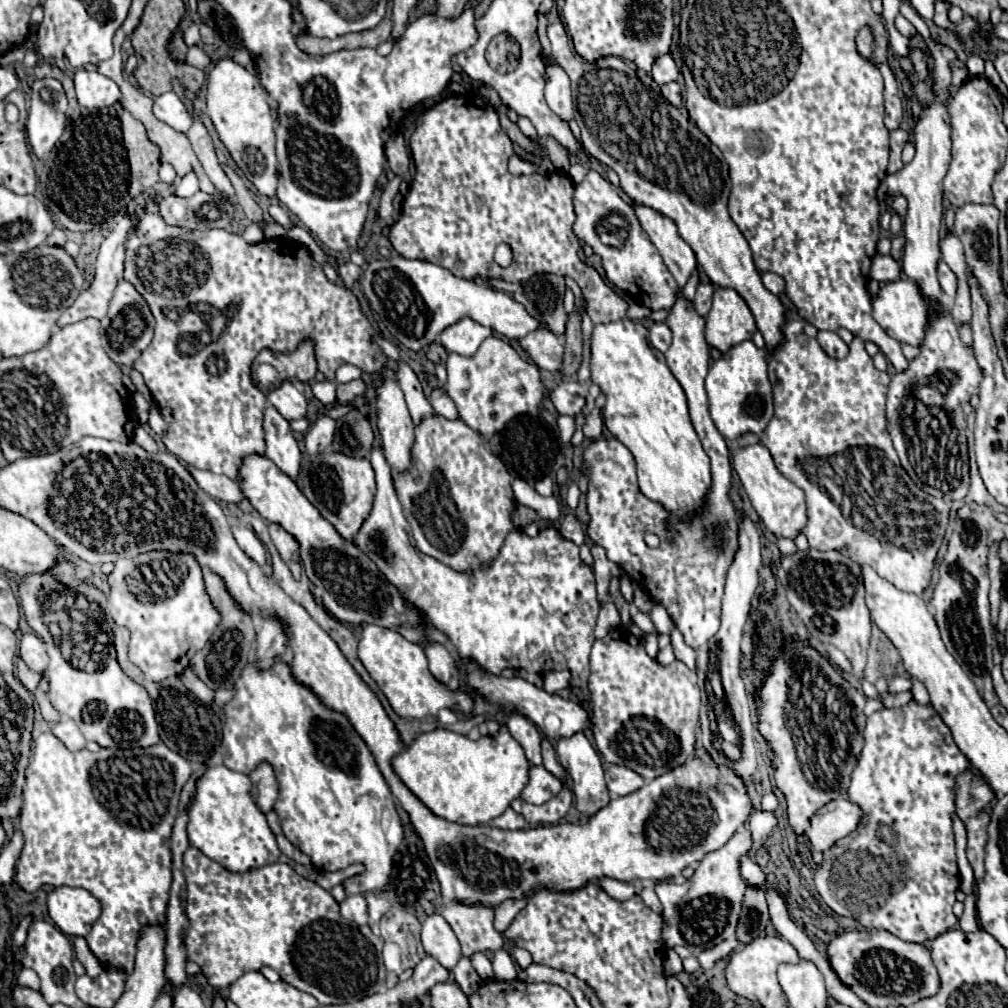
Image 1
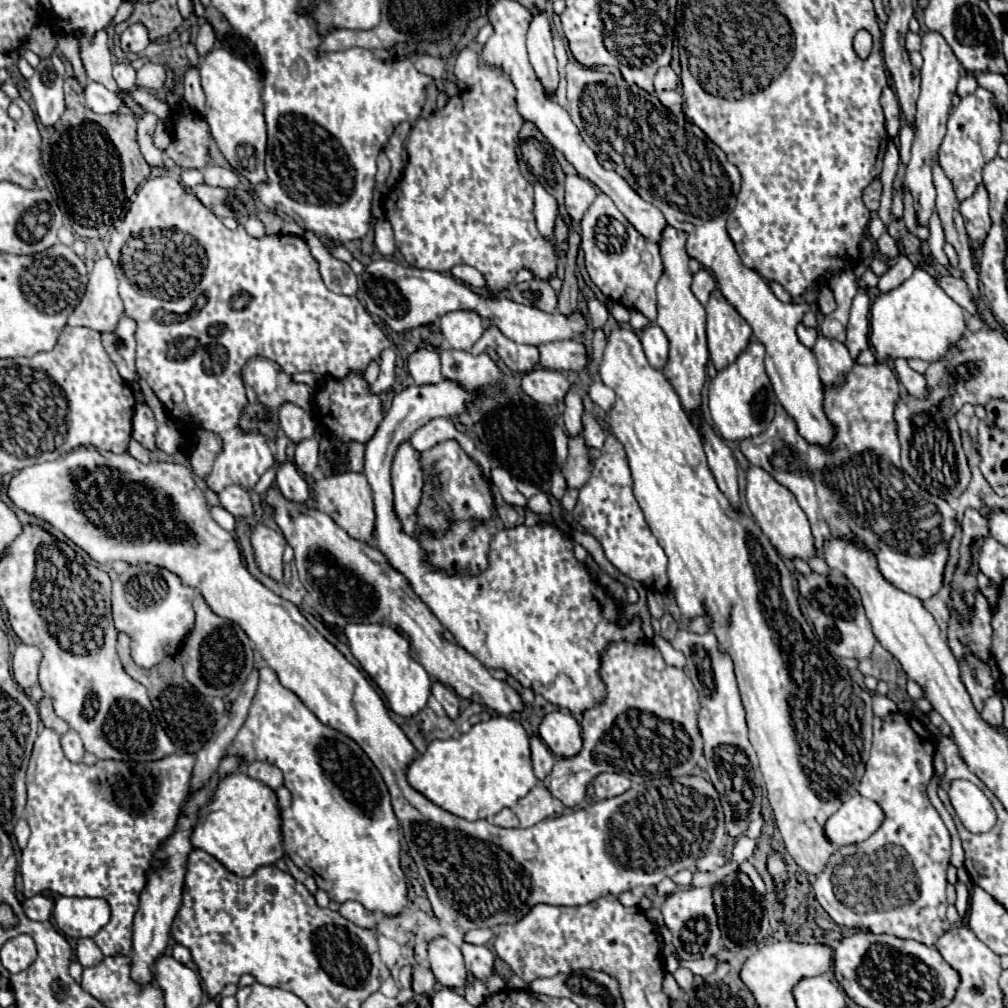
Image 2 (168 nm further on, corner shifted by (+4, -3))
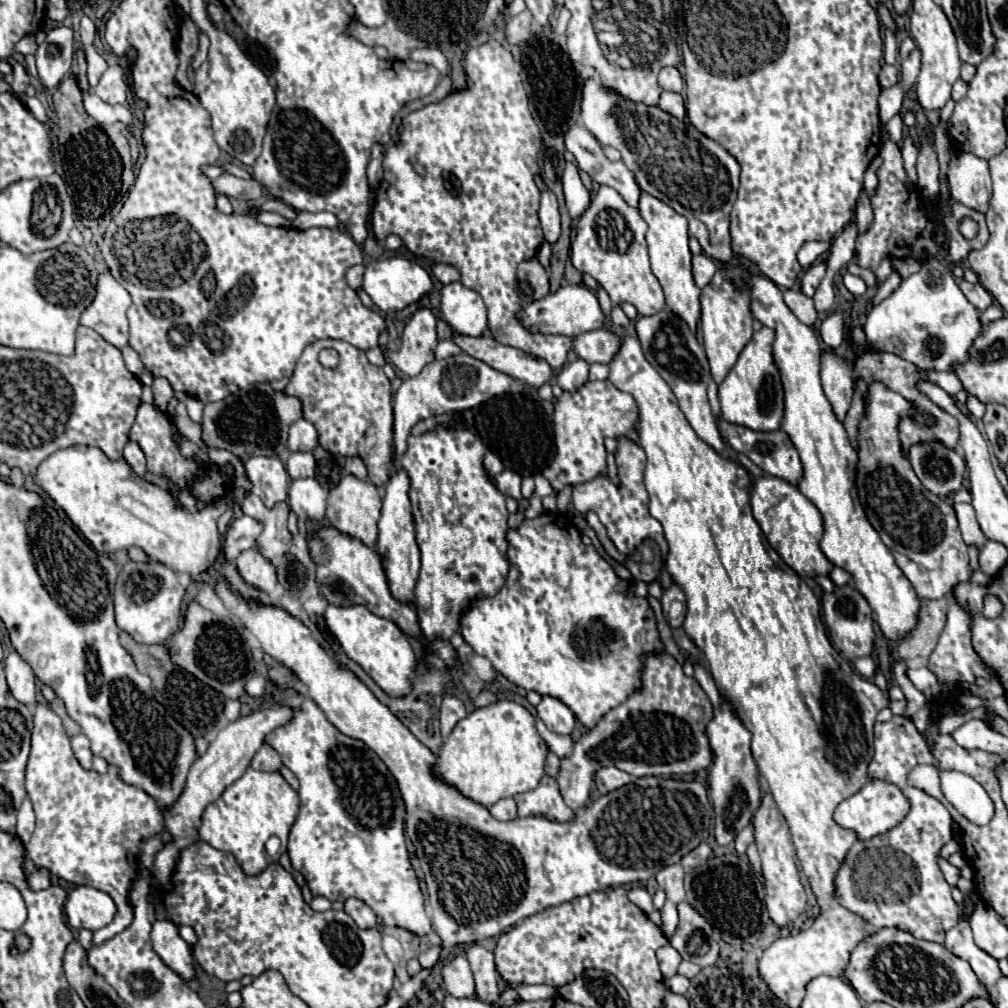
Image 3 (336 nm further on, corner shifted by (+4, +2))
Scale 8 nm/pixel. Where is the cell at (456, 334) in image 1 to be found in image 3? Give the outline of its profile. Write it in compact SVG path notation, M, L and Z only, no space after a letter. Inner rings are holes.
M459 281L443 285L441 315L461 335L479 337L487 331L487 309L481 295Z

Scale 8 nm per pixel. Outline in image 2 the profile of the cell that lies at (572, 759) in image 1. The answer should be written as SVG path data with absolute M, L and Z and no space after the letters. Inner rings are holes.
M567 712L547 714L539 726L539 736L557 758L571 758L583 748L581 728Z

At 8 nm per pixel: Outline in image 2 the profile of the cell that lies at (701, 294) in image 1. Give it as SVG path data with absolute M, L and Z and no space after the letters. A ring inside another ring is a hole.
M699 270L695 276L693 276L693 284L691 284L691 290L695 294L695 298L701 302L701 304L707 304L709 300L709 294L717 288L715 284L715 278L707 272L707 270Z

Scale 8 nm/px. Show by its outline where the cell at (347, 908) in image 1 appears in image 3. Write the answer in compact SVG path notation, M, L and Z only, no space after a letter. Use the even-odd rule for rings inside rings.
M347 899L345 901L345 913L353 917L353 921L361 929L375 929L377 927L377 915L359 899Z

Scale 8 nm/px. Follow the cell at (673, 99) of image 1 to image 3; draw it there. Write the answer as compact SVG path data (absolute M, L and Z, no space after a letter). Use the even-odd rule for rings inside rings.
M663 91L661 93L661 101L659 101L659 109L667 111L669 115L683 119L685 117L685 107L683 107L683 97L679 93L671 93L671 91Z

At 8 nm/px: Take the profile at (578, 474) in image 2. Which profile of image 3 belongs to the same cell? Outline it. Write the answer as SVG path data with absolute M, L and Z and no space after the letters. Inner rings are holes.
M609 379L603 381L587 381L583 387L579 387L577 391L563 391L561 397L557 397L553 401L553 427L555 427L555 459L541 471L541 475L551 483L553 491L559 493L565 485L579 485L585 481L591 481L599 475L607 473L607 451L603 445L605 437L625 437L631 441L639 441L639 433L637 433L637 425L639 425L639 407L637 401L633 399L633 395L619 391Z

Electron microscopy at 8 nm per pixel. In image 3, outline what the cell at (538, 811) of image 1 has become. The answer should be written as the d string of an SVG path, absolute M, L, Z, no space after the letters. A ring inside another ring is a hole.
M545 775L539 783L537 789L529 793L521 793L515 797L517 801L517 811L519 817L531 817L531 815L541 815L551 821L567 823L575 819L573 809L569 809L559 793L559 785L553 777Z

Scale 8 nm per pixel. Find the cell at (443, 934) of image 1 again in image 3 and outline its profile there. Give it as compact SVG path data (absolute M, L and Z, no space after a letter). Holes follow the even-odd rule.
M453 955L443 965L445 989L453 997L475 997L475 981L465 955Z

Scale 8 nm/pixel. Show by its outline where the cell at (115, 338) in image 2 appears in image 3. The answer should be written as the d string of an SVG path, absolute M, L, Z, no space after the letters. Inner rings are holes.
M123 347L123 349L121 349L121 353L123 353L123 359L125 359L127 369L129 369L133 375L141 375L145 367L143 367L143 363L141 363L141 359L139 359L137 351L135 351L133 347Z

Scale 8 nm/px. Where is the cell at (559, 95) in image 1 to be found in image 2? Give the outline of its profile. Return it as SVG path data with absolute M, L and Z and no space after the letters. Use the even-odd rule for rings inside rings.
M539 14L531 20L527 34L527 50L531 66L539 82L543 84L545 94L549 98L555 98L559 88L559 70L557 70L557 58L553 54L553 38L547 14Z

